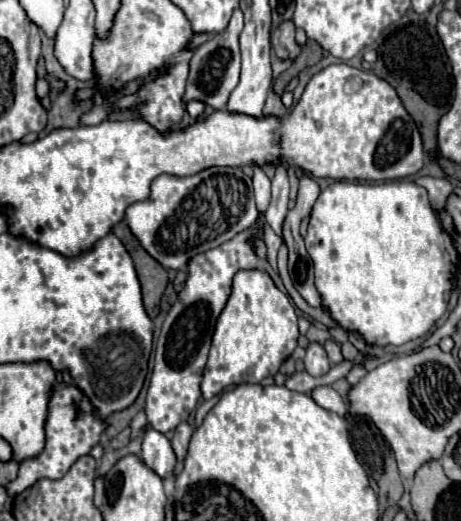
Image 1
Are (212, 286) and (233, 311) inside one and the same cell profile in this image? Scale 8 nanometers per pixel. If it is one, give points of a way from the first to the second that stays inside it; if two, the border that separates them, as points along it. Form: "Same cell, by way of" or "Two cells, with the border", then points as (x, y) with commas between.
Two cells, with the border (211, 344), (216, 320), (219, 318), (220, 312), (223, 311), (228, 296), (231, 294), (231, 285), (235, 273), (241, 269), (250, 269)

